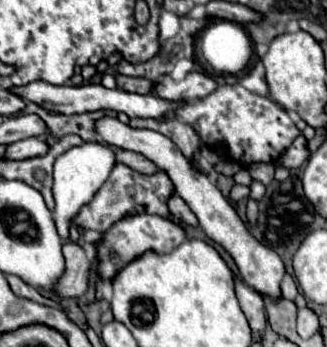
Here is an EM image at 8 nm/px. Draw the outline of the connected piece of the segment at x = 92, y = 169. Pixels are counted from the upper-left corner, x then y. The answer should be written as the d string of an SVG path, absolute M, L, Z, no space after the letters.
M82 143L78 147L70 147L66 153L62 153L54 163L54 183L52 183L52 195L56 201L56 207L52 211L54 223L58 229L58 235L62 241L70 241L70 225L72 219L78 215L80 207L90 203L90 199L96 195L96 191L102 187L102 183L108 179L112 167L114 167L114 149L104 143Z

